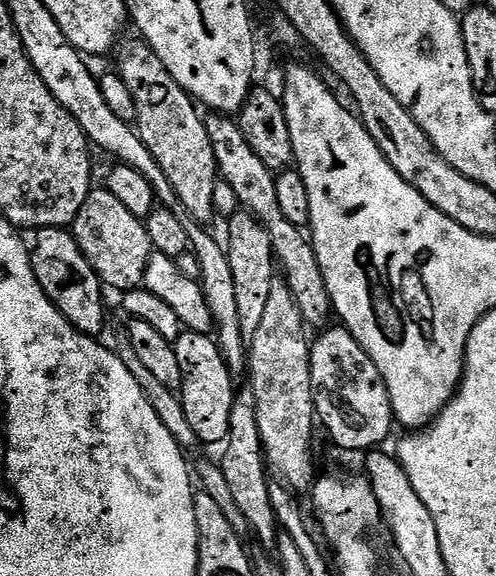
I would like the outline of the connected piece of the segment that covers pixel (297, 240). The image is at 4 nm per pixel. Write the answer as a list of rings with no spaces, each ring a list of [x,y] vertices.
[[[275,205],[253,208],[252,214],[258,222],[266,226],[271,239],[274,240],[274,257],[277,266],[280,268],[281,278],[285,279],[288,289],[296,301],[296,305],[302,311],[303,323],[311,328],[325,328],[332,319],[332,304],[330,302],[330,294],[326,288],[326,282],[324,281],[324,273],[320,269],[320,261],[314,252],[313,242],[306,240],[305,243],[302,240],[303,232],[289,224],[287,218]]]

